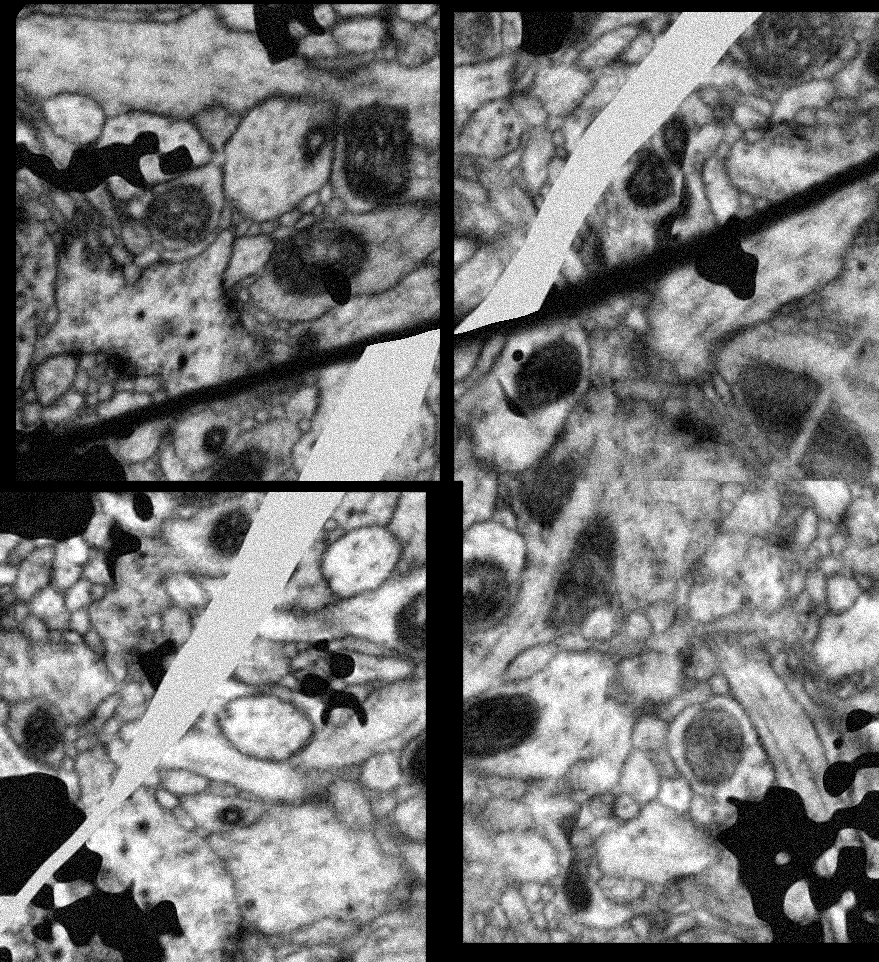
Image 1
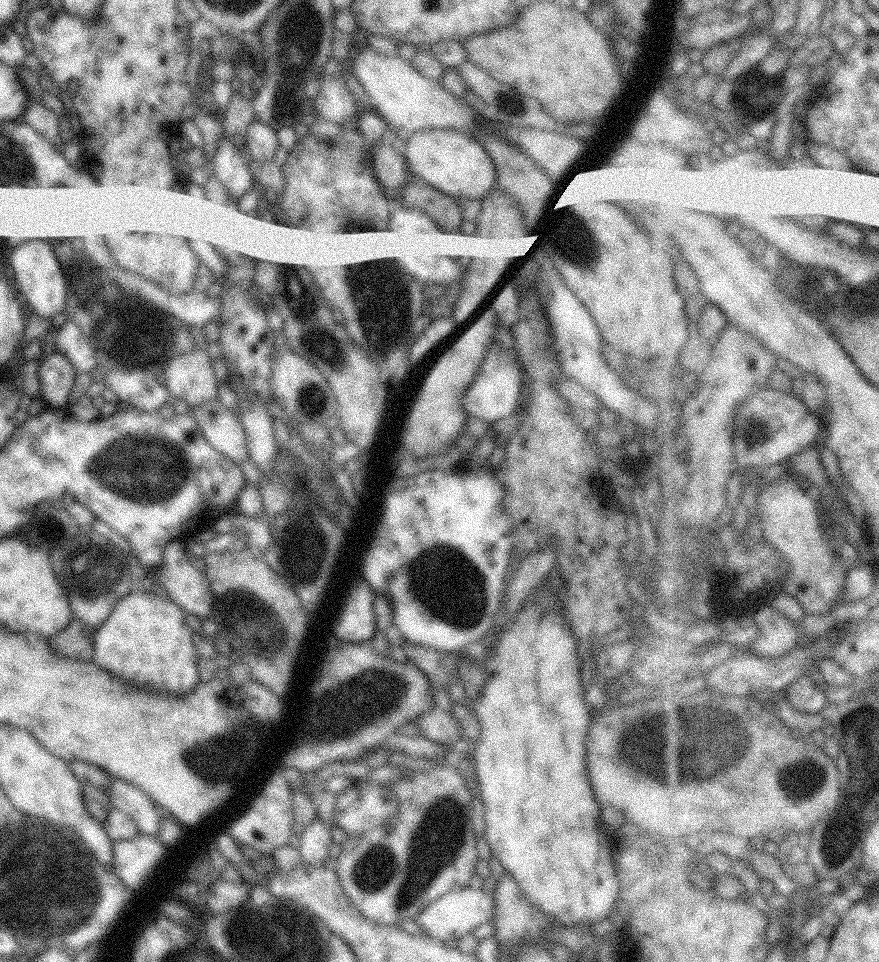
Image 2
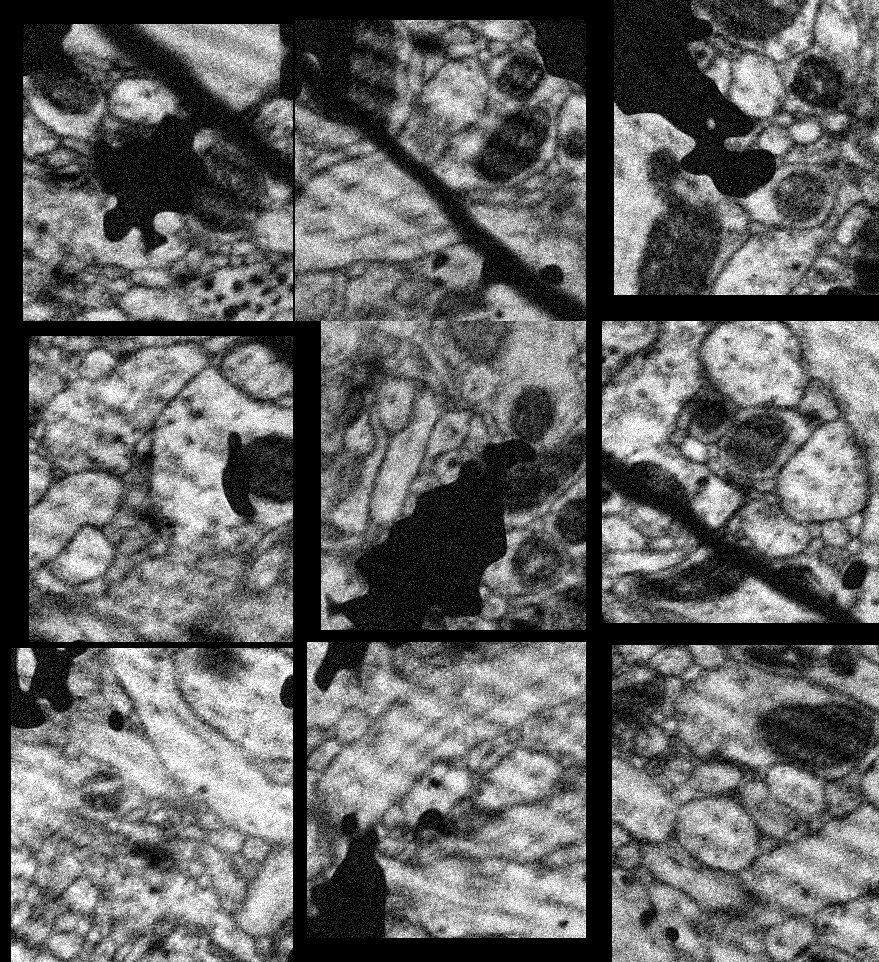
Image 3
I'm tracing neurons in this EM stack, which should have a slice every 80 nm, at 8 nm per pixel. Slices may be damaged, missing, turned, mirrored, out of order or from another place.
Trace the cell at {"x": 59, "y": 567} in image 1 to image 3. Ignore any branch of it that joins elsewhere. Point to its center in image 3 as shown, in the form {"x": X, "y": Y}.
{"x": 672, "y": 660}

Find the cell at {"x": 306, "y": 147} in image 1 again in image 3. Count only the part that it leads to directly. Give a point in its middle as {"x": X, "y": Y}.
{"x": 826, "y": 478}

